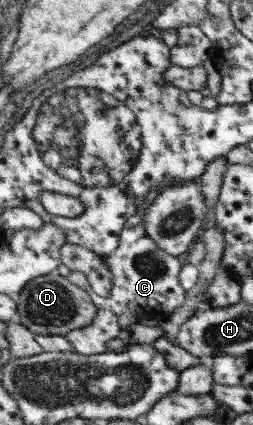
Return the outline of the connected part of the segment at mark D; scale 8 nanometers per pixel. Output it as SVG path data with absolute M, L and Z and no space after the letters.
M56 272L37 277L28 282L19 295L17 320L37 335L64 335L89 326L98 315L93 295L73 284L70 278Z

